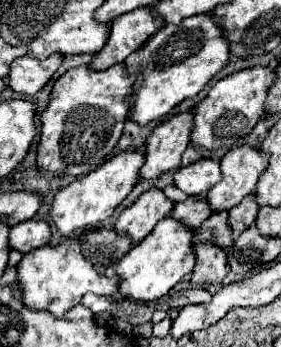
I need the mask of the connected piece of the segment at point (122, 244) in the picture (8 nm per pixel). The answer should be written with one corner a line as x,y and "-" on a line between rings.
86,230
80,238
70,238
66,244
60,244
56,248
42,246
38,250
32,250
22,256
18,262
18,280
16,290
22,296
22,302
30,310
46,310
52,316
60,318
68,310
80,304
80,298
86,292
100,294
100,296
112,296
116,294
116,278
106,278
104,270
106,266
112,266
122,258
124,252
128,252
132,244
124,236
116,236
114,230

